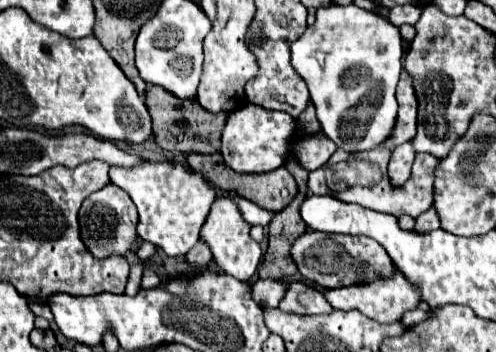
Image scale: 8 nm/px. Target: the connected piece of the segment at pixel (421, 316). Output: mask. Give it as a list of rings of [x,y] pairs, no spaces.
[[[416,308],[416,310],[404,314],[402,324],[410,328],[410,326],[416,326],[416,324],[420,324],[420,322],[426,322],[430,316],[432,316],[432,310],[420,310],[420,308]]]

